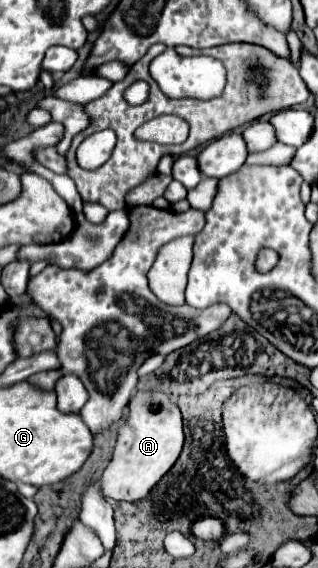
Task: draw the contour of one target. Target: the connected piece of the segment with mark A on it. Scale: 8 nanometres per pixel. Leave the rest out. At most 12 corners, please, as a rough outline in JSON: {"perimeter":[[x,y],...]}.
{"perimeter":[[138,391],[102,493],[142,501],[184,449],[178,405]]}

